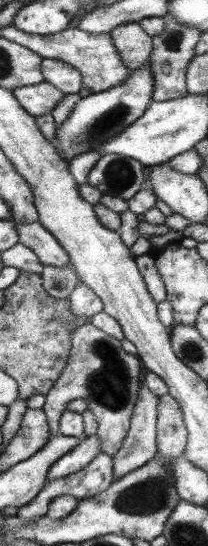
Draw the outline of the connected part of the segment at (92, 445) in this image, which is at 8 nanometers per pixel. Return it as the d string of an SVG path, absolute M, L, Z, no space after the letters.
M96 434L79 439L77 446L73 450L63 454L48 468L45 482L57 480L57 478L65 478L82 470L97 454L101 454L99 447L101 447L101 442L99 442Z

